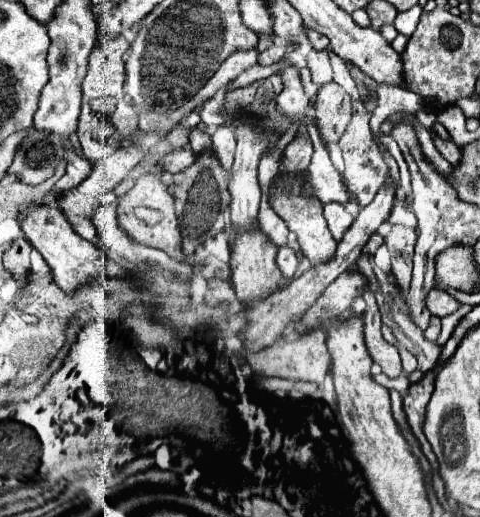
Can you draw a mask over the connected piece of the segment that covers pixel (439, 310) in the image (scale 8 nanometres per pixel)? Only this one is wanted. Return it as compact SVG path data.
M433 287L433 289L427 293L425 307L427 307L427 311L429 311L431 315L445 317L445 315L457 311L457 309L461 307L461 303L459 303L455 297L451 297L449 293L445 293L445 291Z

